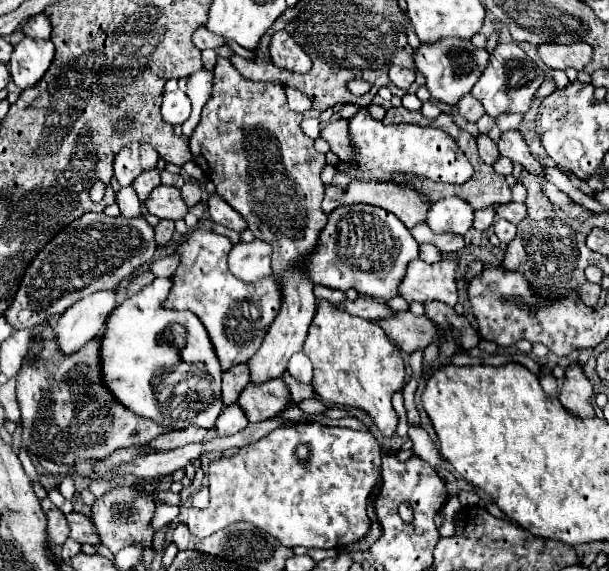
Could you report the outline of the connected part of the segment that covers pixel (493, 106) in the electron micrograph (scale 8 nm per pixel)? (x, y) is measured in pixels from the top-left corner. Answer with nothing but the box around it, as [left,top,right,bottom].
[472,43,542,117]

